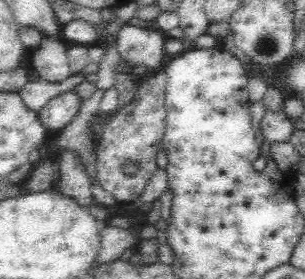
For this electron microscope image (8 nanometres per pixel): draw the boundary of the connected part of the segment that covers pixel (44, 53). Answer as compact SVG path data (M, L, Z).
M45 33L42 41L30 51L29 66L45 81L61 82L69 78L72 72L66 55L68 46L62 38Z

